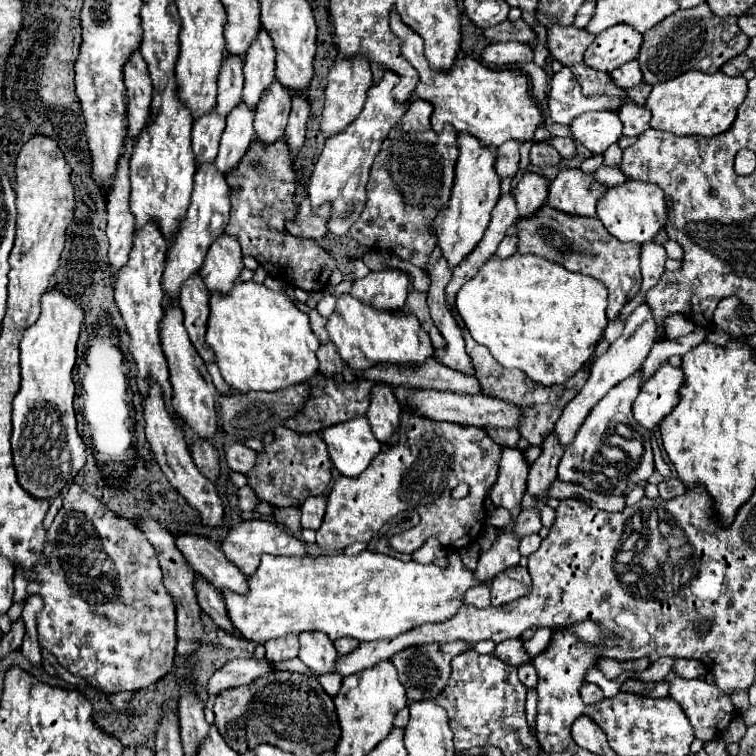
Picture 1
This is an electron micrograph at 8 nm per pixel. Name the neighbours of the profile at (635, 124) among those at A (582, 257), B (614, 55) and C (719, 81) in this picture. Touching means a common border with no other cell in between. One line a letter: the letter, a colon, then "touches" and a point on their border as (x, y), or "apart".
A: apart
B: apart
C: touches (650, 113)

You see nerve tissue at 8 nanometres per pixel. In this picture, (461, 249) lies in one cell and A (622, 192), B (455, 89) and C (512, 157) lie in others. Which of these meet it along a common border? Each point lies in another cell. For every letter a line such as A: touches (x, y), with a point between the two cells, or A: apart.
A: apart
B: touches (478, 139)
C: touches (494, 165)

